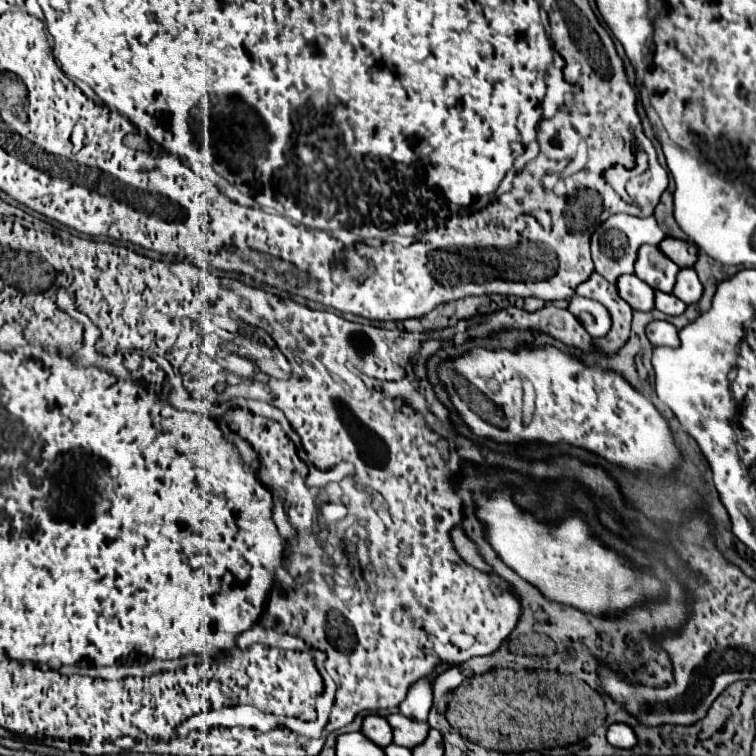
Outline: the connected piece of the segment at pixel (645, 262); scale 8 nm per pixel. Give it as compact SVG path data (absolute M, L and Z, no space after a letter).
M656 245L640 247L640 255L636 259L636 275L652 289L672 293L678 269L680 267L670 261Z

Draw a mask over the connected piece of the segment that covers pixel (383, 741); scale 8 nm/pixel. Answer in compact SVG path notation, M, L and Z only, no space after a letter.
M368 715L362 721L362 733L374 741L378 747L386 747L392 743L392 727L388 725L388 721L380 715Z

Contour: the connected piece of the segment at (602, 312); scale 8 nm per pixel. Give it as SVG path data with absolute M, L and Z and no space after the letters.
M574 295L570 299L568 311L576 315L576 319L584 325L584 329L592 337L604 337L612 327L608 309L602 303L596 303L594 300L582 299L582 297Z

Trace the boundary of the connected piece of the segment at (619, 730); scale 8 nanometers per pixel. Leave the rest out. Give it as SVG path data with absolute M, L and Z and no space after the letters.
M624 723L610 725L606 737L608 737L608 743L612 747L618 747L618 749L632 749L636 743L636 733Z

